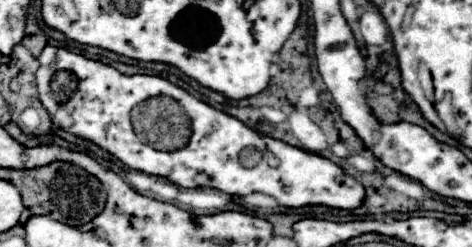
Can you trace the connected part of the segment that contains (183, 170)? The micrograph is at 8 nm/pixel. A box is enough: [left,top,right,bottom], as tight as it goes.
[36,46,364,210]

